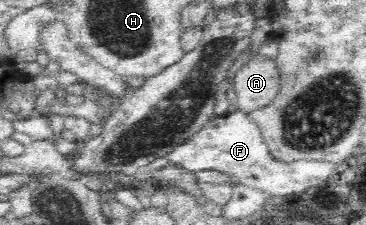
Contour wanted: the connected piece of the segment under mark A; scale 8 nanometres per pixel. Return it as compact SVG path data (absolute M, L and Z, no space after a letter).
M256 54L238 69L231 84L236 91L238 111L248 115L268 106L278 94L279 82L276 61Z

